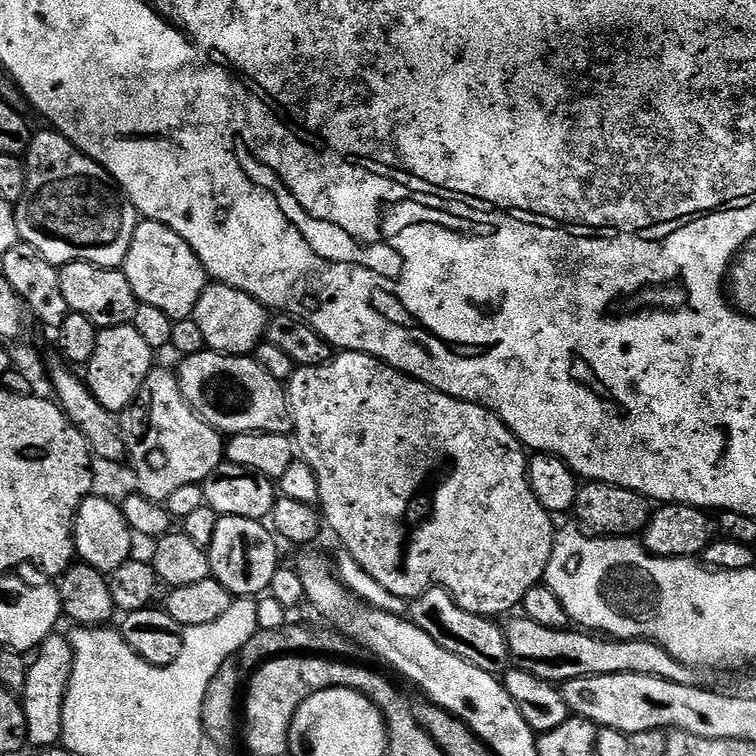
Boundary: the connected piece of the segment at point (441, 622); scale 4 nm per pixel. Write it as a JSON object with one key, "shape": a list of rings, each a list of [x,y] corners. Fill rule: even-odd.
{"shape":[[[429,587],[427,592],[407,605],[406,616],[414,626],[418,626],[418,630],[430,634],[442,650],[450,650],[450,654],[466,658],[466,662],[470,662],[470,666],[478,666],[478,670],[500,674],[509,667],[508,643],[501,625],[495,619],[462,610],[445,588]]]}

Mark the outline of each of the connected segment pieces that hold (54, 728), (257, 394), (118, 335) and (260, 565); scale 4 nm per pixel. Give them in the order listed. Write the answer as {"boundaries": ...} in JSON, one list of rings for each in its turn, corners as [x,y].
{"boundaries":[[[[55,632],[37,647],[35,656],[35,660],[33,657],[29,663],[26,686],[23,687],[20,697],[23,714],[26,716],[28,744],[37,750],[43,750],[55,747],[61,741],[65,690],[68,688],[73,666],[72,646],[67,637],[62,638]]],[[[205,350],[193,356],[185,356],[179,363],[178,379],[182,398],[217,432],[235,434],[237,432],[287,433],[289,431],[290,409],[285,385],[279,380],[270,378],[270,374],[266,374],[264,367],[251,355],[225,356],[223,352]]],[[[131,324],[101,328],[98,331],[98,346],[94,346],[94,358],[86,366],[86,383],[88,389],[98,398],[98,402],[106,410],[117,414],[123,413],[134,403],[140,393],[142,382],[154,367],[154,350],[146,346],[142,334]]],[[[221,516],[214,528],[214,539],[207,549],[213,579],[226,586],[236,598],[252,598],[265,593],[280,567],[277,545],[275,535],[265,523],[237,516]]]]}

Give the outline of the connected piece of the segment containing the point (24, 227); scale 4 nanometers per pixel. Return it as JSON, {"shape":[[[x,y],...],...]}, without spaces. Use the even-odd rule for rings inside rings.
{"shape":[[[55,130],[37,131],[28,144],[22,159],[26,170],[26,190],[14,205],[16,225],[21,241],[28,244],[46,262],[63,266],[74,262],[97,264],[100,268],[120,268],[130,250],[134,230],[138,223],[136,207],[120,191],[116,181],[98,162],[78,151],[62,133]]]}

